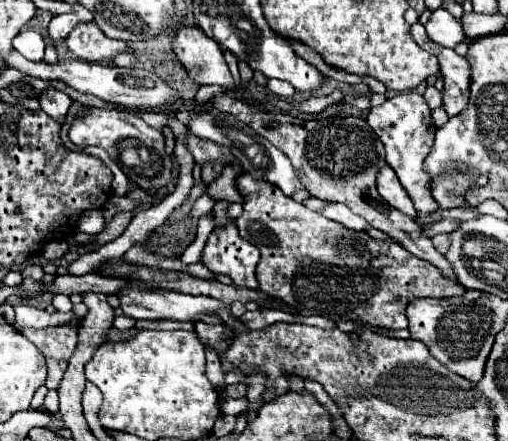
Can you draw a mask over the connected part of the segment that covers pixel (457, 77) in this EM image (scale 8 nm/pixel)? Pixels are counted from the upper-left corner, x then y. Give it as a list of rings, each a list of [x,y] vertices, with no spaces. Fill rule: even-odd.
[[[420,22],[410,28],[412,38],[418,46],[434,54],[440,62],[440,74],[444,78],[444,108],[448,116],[456,116],[462,112],[470,100],[470,64],[464,56],[456,54],[452,48],[442,48],[432,42]]]

